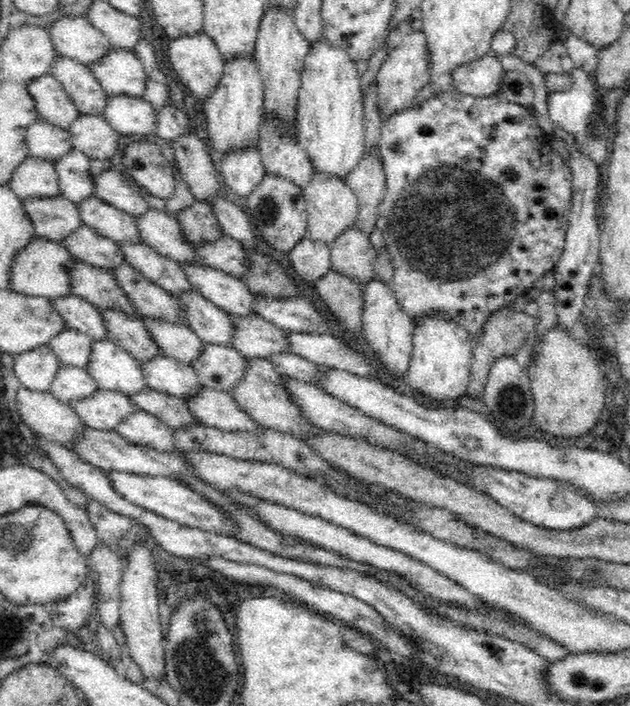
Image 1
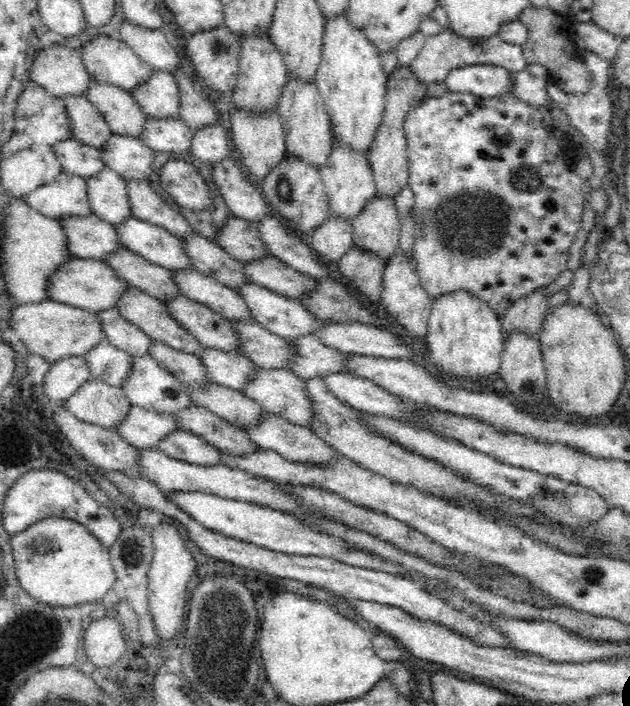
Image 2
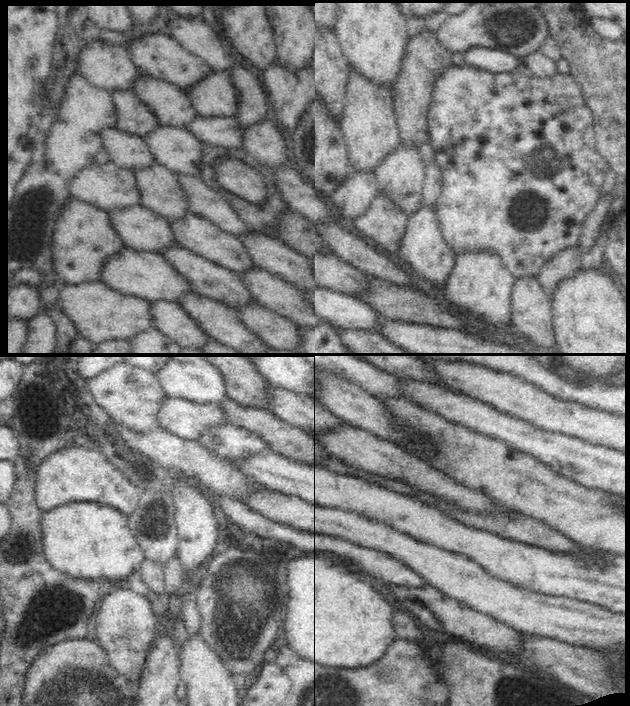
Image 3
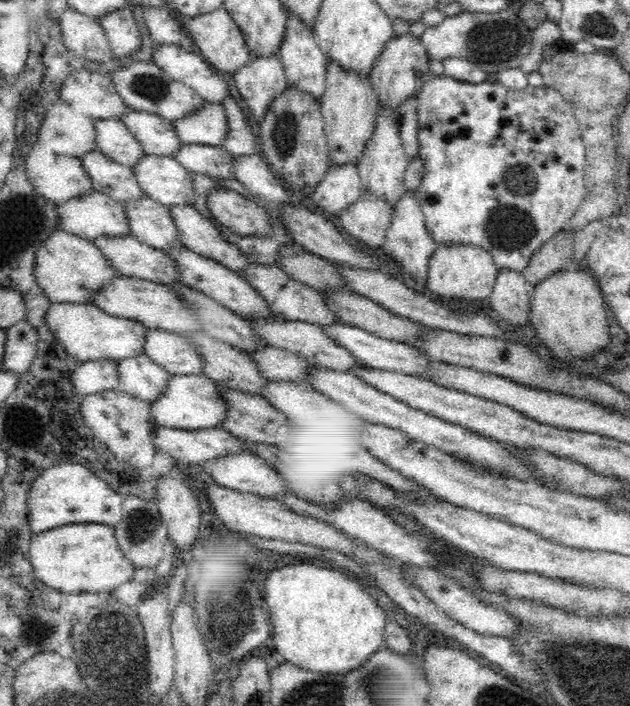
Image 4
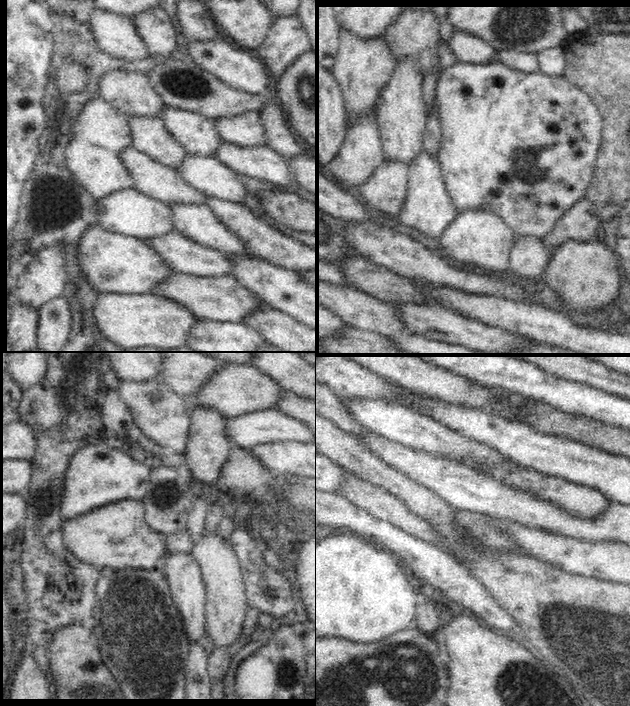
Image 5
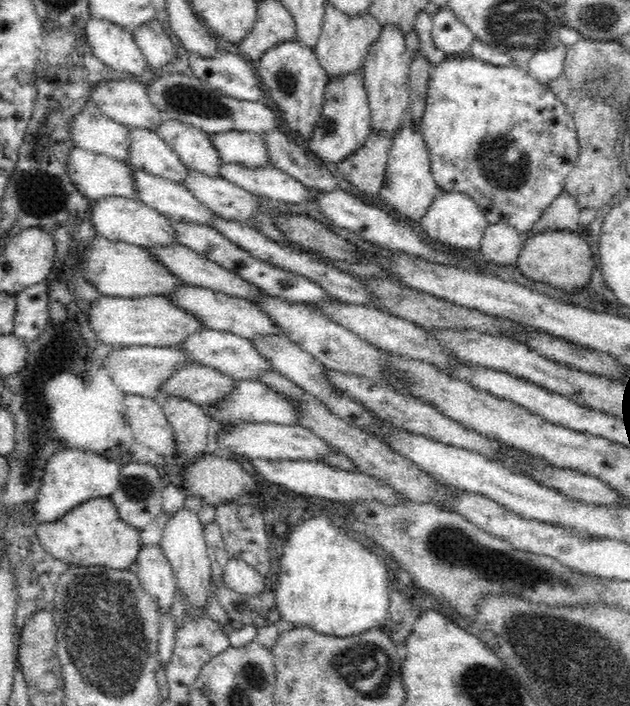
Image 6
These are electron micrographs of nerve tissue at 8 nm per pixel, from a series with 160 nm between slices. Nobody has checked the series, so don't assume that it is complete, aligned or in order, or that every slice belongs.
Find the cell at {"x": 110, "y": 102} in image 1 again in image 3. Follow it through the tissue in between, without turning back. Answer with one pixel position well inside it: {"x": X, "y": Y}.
{"x": 224, "y": 131}

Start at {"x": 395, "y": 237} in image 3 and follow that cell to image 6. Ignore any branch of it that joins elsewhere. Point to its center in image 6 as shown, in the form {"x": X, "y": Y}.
{"x": 366, "y": 172}

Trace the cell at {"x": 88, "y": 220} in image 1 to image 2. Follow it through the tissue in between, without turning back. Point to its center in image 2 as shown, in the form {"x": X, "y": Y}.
{"x": 163, "y": 249}

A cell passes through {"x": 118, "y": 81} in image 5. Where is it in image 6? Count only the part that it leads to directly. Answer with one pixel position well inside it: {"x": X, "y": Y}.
{"x": 125, "y": 102}

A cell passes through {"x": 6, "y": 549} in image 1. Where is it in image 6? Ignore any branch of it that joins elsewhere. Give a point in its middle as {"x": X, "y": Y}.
{"x": 92, "y": 535}

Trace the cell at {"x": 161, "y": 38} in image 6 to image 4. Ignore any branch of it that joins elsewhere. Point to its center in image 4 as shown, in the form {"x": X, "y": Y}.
{"x": 120, "y": 27}

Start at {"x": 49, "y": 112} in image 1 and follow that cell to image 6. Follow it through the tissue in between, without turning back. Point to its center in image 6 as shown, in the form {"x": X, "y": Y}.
{"x": 147, "y": 151}

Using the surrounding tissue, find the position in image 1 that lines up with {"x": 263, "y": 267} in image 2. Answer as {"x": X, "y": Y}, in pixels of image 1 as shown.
{"x": 243, "y": 261}

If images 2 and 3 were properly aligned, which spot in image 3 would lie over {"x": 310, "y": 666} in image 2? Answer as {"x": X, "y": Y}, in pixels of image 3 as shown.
{"x": 324, "y": 646}

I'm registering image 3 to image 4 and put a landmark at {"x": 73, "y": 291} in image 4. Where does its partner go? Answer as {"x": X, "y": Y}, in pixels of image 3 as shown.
{"x": 104, "y": 272}

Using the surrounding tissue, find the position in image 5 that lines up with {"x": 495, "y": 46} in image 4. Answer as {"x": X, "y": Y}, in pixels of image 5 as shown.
{"x": 510, "y": 34}

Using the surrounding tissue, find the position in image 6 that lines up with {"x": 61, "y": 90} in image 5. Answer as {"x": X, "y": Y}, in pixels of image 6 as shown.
{"x": 40, "y": 86}

